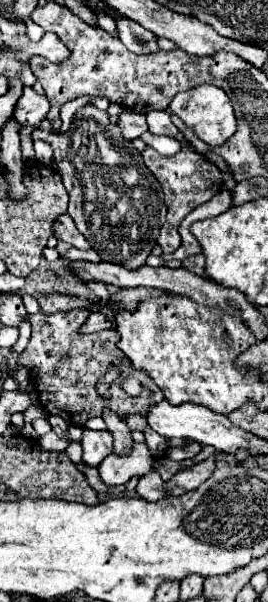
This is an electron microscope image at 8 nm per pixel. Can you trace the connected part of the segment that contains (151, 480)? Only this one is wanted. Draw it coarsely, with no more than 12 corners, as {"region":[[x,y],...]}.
{"region":[[156,471],[140,477],[136,491],[146,501],[168,495]]}

